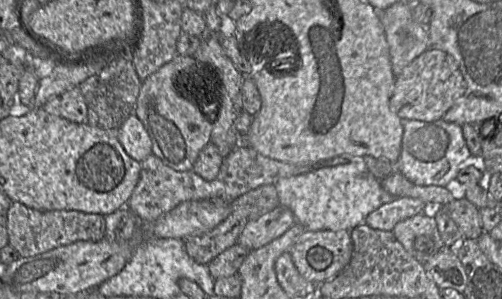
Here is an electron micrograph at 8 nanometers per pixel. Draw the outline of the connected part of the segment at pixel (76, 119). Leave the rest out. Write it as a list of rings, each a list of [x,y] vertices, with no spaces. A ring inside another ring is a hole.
[[[79,87],[50,98],[41,108],[74,123],[86,123],[88,107]]]

